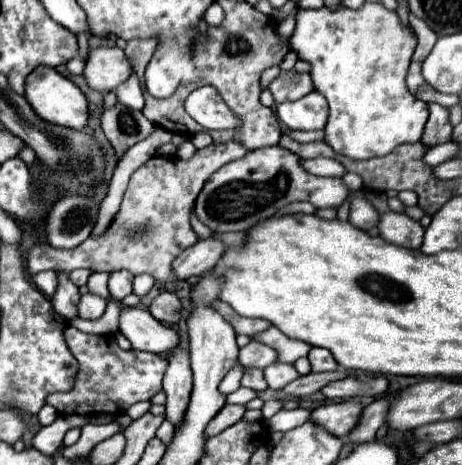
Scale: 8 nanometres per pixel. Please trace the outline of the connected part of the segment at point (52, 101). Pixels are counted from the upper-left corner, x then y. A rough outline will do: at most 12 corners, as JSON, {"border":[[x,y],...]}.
{"border":[[55,68],[25,80],[25,98],[45,122],[81,130],[83,92]]}

